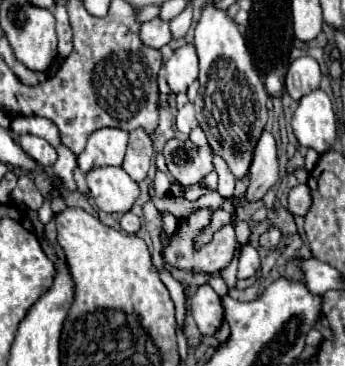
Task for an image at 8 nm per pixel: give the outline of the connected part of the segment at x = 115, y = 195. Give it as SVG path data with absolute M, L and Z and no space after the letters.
M96 167L86 173L86 183L94 205L106 213L130 211L140 195L136 181L122 167Z

